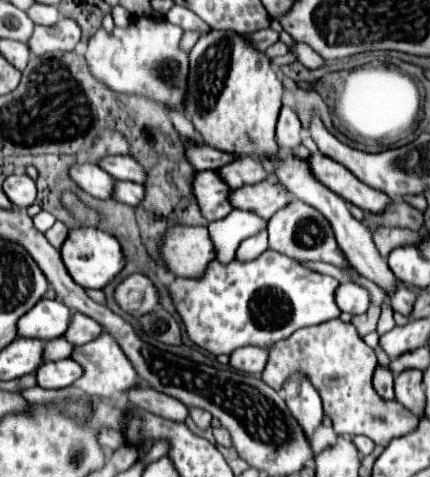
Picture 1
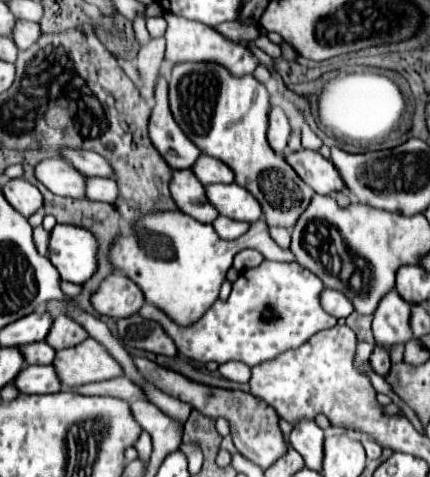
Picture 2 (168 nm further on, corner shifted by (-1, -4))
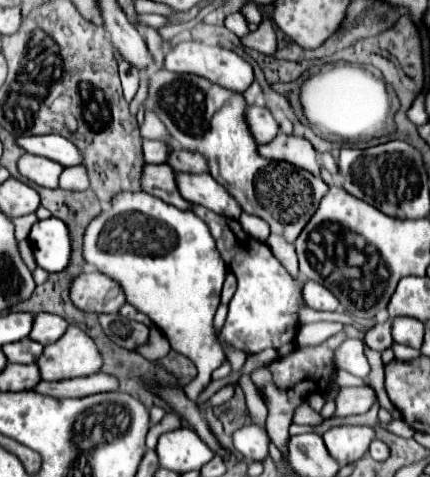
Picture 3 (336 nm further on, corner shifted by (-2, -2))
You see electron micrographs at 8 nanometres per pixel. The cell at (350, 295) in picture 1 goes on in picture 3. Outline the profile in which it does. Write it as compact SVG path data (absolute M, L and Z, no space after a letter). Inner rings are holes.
M315 281L305 283L303 299L311 309L317 309L317 311L337 311L339 307L339 299L331 291L327 291L327 287Z

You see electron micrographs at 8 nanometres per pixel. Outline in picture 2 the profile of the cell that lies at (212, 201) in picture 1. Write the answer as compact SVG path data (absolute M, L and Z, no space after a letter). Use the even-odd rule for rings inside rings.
M190 169L174 171L174 177L170 179L170 197L174 197L174 203L182 213L202 223L212 223L218 217L218 211L214 211L204 195L204 185Z

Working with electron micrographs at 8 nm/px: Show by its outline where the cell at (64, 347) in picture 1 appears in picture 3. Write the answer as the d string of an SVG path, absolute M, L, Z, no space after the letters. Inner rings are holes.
M21 339L19 343L9 343L7 347L3 347L3 353L7 355L7 359L11 359L11 363L35 363L41 353L43 353L43 345L33 341L33 339Z

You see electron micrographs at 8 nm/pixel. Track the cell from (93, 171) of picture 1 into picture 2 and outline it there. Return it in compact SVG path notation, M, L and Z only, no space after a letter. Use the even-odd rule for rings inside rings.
M44 159L34 167L34 171L36 171L36 179L54 195L76 197L76 199L84 197L86 177L78 173L64 159Z

